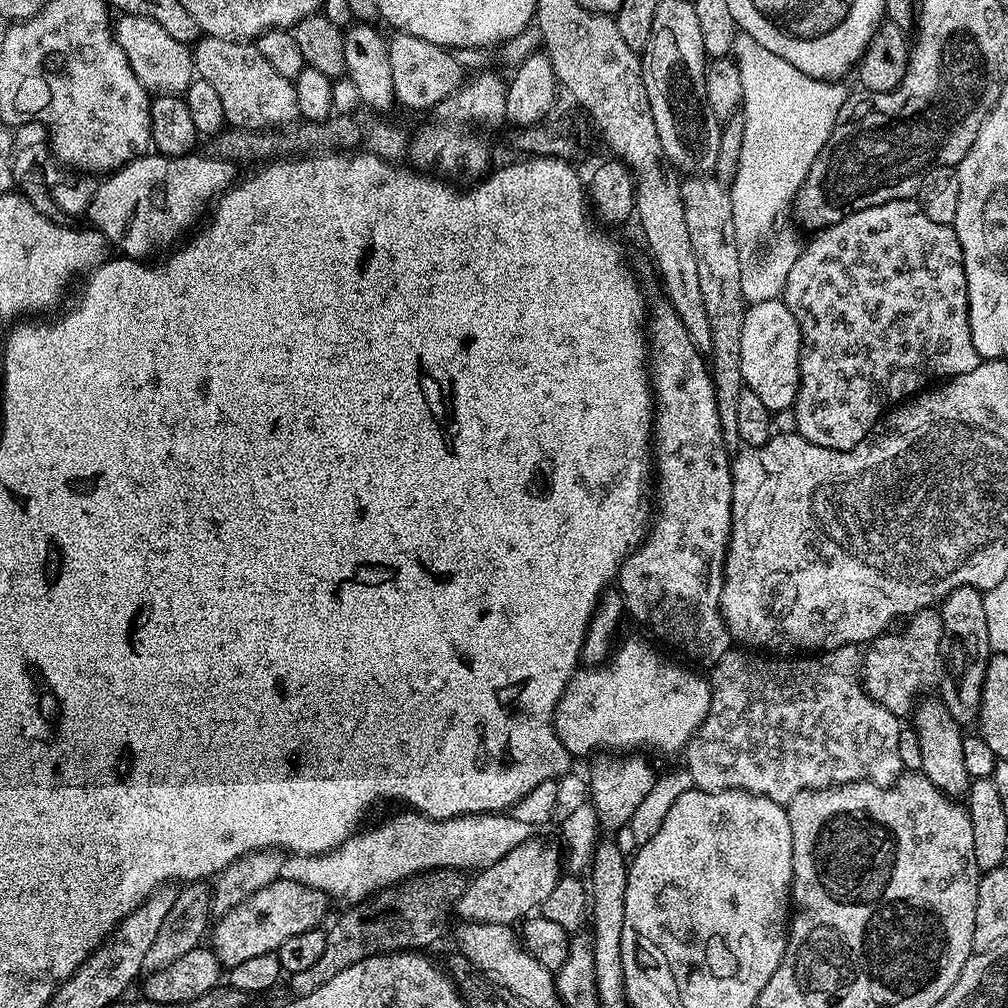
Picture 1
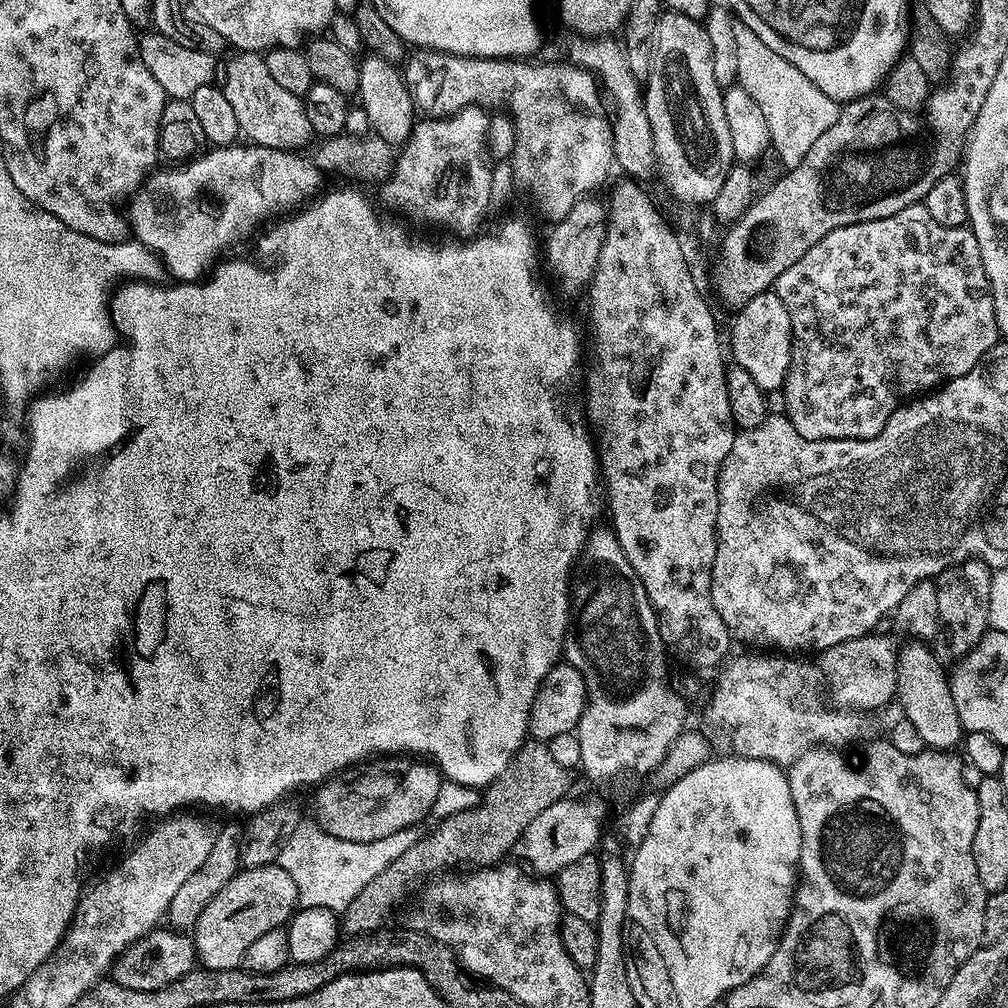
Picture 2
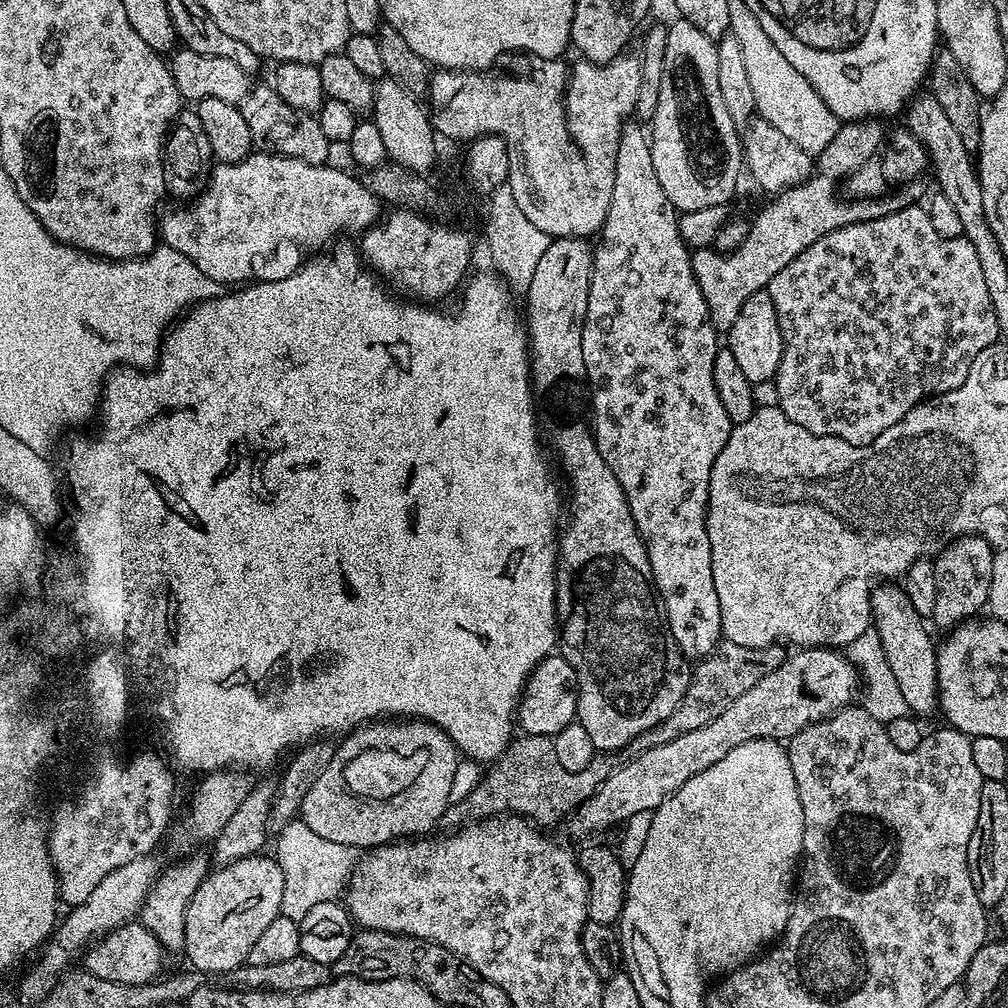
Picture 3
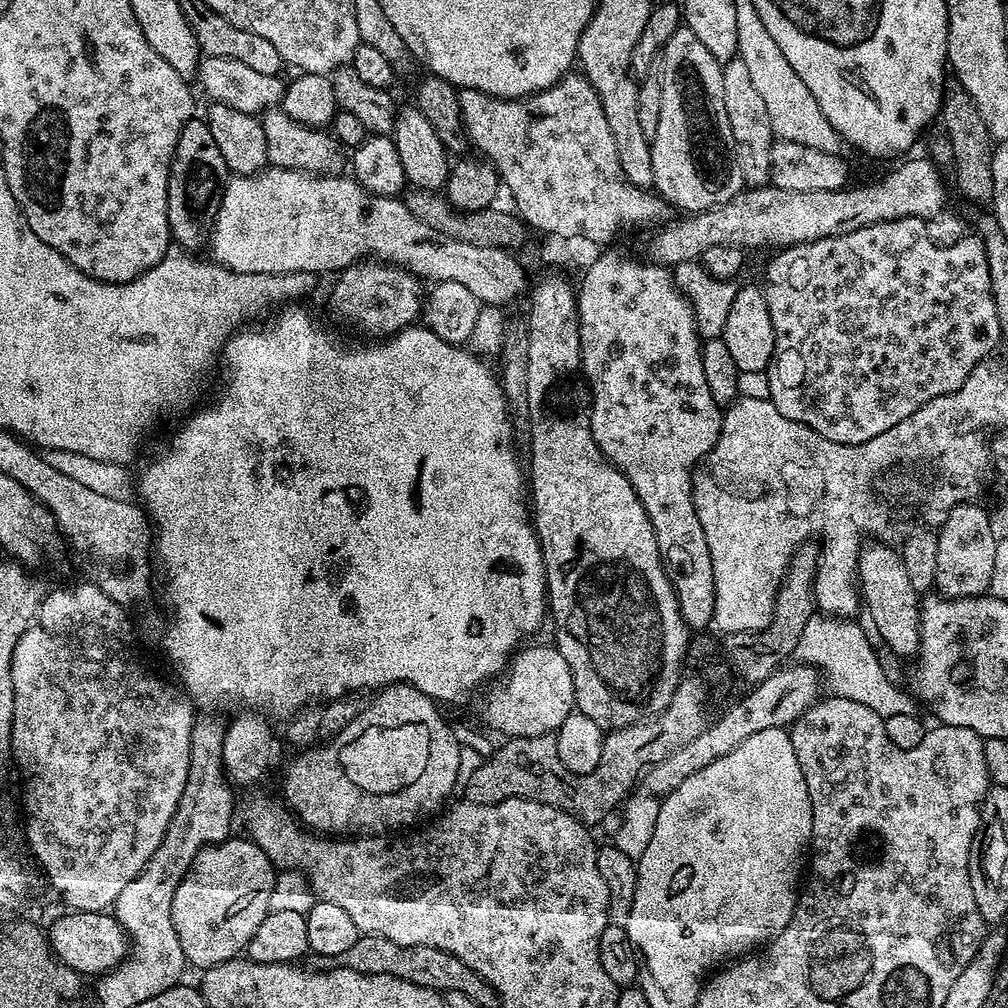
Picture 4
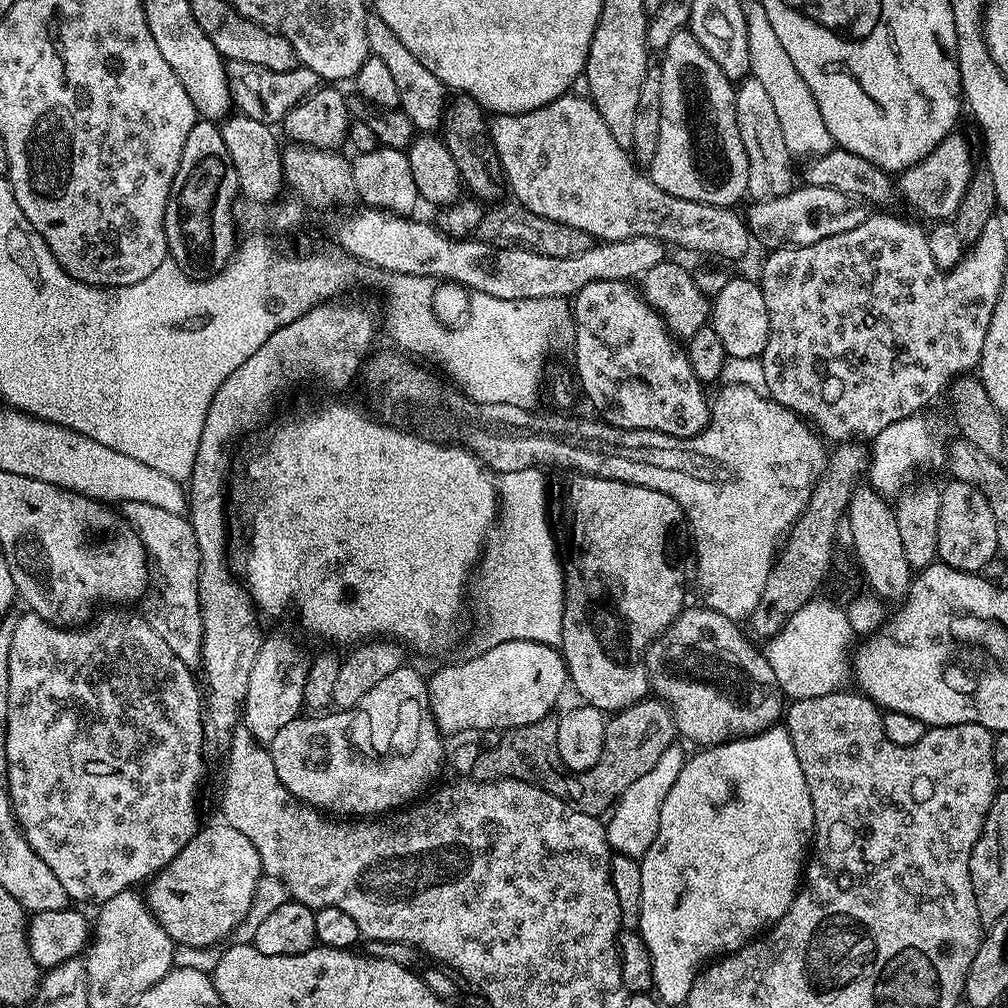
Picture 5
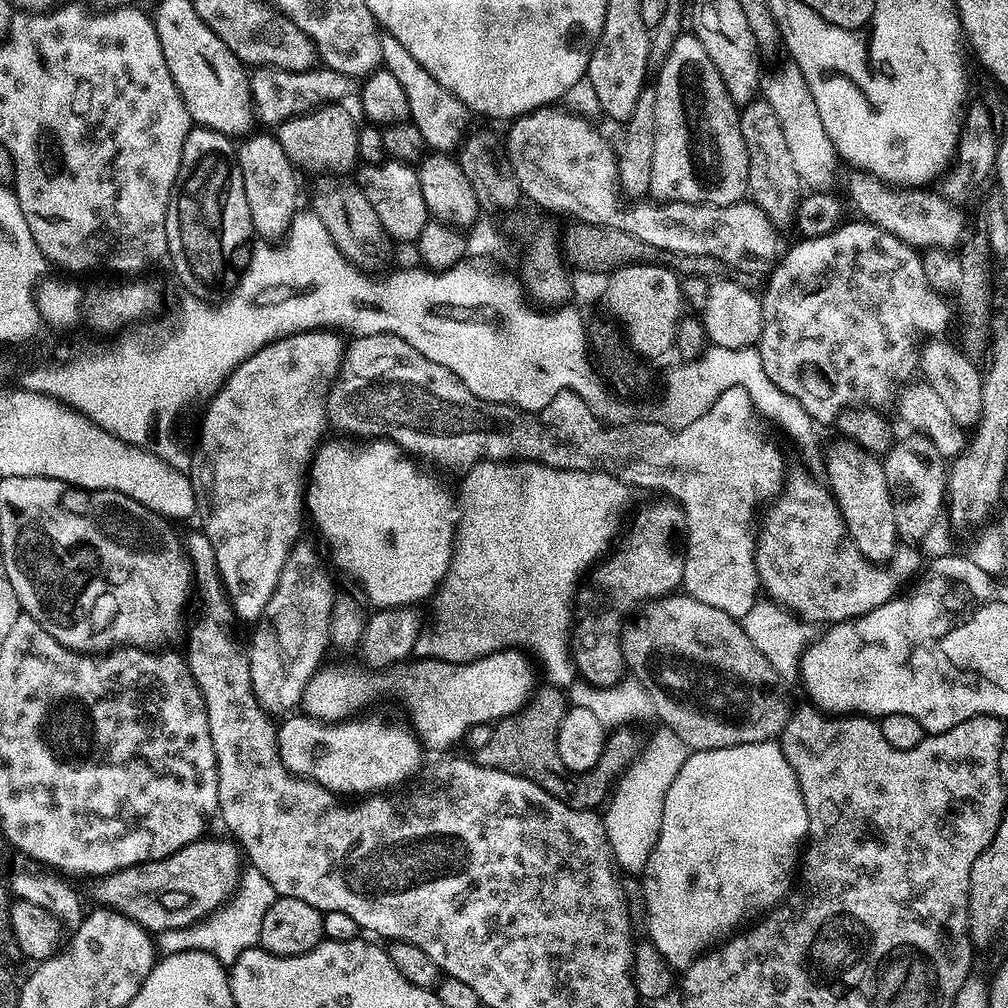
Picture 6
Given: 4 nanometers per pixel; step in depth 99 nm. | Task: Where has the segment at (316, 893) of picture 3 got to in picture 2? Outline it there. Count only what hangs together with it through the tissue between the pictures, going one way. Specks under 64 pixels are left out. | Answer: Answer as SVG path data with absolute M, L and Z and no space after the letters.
M301 822L288 840L280 846L278 863L286 874L294 880L297 887L300 908L325 908L331 912L342 914L362 894L369 882L374 882L378 874L406 850L415 848L418 843L416 828L400 830L398 834L390 834L390 838L378 838L378 842L346 842L342 838L334 838L326 834L315 822Z

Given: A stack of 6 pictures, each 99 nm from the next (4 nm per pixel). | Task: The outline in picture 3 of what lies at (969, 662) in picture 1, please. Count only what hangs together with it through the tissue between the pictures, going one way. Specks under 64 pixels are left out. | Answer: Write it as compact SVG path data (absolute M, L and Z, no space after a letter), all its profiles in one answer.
M963 535L946 544L935 557L936 585L938 602L934 620L947 626L955 626L965 620L971 620L976 612L988 603L990 582L992 581L992 557L994 548L980 535Z

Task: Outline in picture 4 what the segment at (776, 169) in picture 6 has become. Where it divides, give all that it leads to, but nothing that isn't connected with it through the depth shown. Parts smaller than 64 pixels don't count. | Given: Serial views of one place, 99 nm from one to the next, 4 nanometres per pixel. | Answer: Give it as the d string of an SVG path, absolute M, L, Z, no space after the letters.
M738 56L723 65L723 82L726 114L728 114L733 138L736 141L736 158L744 184L751 188L767 187L771 183L770 154L776 135L770 124L766 102L763 101L762 94L758 93L754 82L751 81L750 70Z

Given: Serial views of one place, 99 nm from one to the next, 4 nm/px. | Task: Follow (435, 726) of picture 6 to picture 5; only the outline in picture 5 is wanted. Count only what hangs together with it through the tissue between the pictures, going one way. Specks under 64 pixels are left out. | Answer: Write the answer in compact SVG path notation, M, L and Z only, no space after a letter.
M511 640L488 648L485 652L472 654L461 664L448 664L427 677L428 701L441 733L448 732L488 732L491 728L507 730L530 726L553 715L556 703L564 692L564 684L569 683L568 669L564 657L551 644Z

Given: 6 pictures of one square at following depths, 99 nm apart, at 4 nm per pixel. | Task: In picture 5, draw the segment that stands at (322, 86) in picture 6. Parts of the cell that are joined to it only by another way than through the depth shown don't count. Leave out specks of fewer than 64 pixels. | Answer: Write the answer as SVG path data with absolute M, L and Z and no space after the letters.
M227 61L227 87L239 115L249 116L263 124L279 125L294 106L321 87L322 81L314 70L297 66L290 70L266 70L250 62Z

